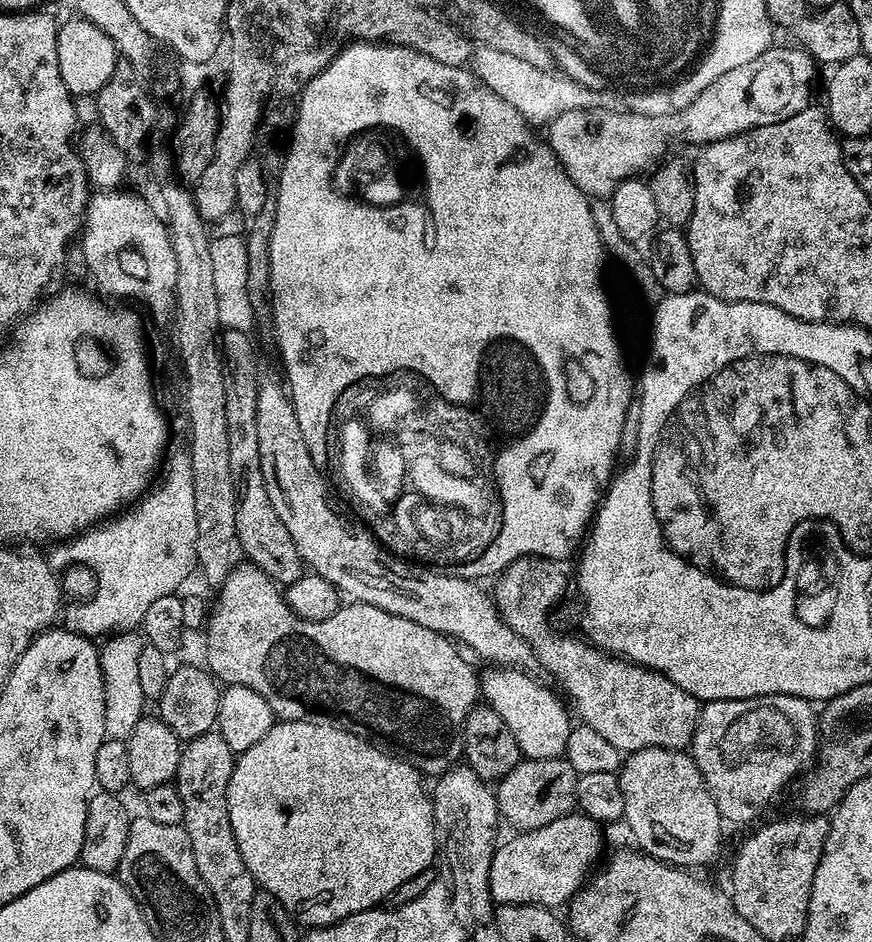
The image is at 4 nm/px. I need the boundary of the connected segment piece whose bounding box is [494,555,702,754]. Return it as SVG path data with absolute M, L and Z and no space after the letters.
M538 555L522 556L509 563L495 581L494 591L496 608L506 626L532 647L541 669L556 679L555 687L566 697L579 723L590 726L621 754L647 748L687 749L700 717L701 701L686 694L682 686L670 682L661 672L609 656L583 639L559 636L552 629L548 611L570 588L569 577L567 580L560 568L563 567L559 563Z

